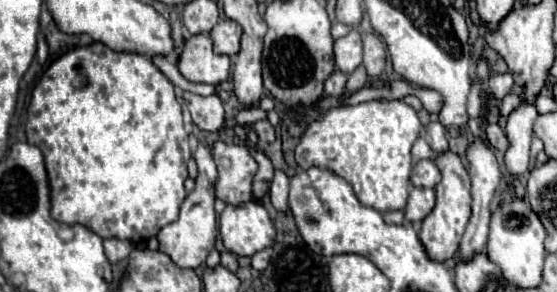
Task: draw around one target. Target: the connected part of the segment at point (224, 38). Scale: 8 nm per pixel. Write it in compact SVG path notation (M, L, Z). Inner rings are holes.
M221 19L213 29L211 29L211 39L215 45L215 53L221 55L237 55L239 53L239 39L241 39L241 27L231 21L231 19Z

